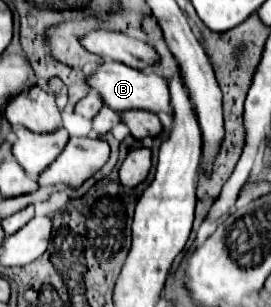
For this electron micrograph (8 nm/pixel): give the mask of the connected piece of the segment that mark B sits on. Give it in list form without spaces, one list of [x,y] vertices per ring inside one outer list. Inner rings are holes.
[[[104,62],[90,78],[88,84],[92,86],[92,90],[100,92],[102,100],[106,106],[110,106],[112,110],[126,112],[126,110],[148,110],[148,112],[166,112],[168,116],[174,114],[174,110],[170,110],[170,90],[168,90],[168,80],[152,74],[152,72],[140,72],[134,70],[126,64],[120,62]]]

